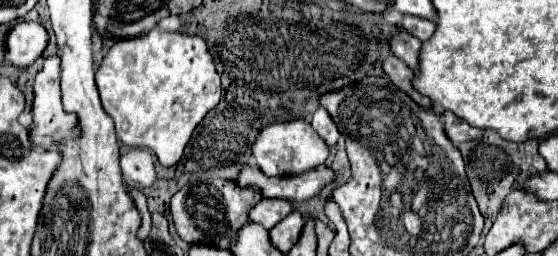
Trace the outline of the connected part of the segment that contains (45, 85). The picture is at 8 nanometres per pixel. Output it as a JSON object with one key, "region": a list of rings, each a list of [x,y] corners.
{"region":[[[49,56],[43,60],[43,68],[35,78],[35,100],[33,100],[33,124],[29,126],[29,138],[35,146],[51,148],[57,140],[77,134],[77,116],[67,114],[61,104],[59,88],[59,56]]]}

